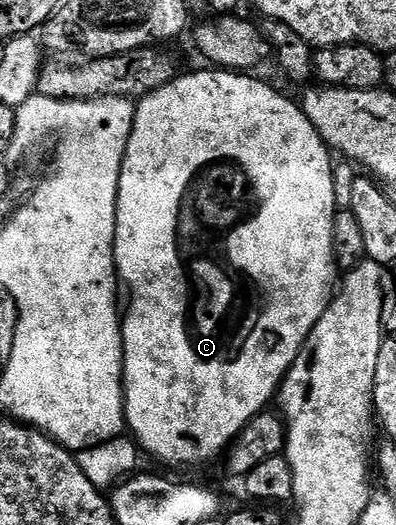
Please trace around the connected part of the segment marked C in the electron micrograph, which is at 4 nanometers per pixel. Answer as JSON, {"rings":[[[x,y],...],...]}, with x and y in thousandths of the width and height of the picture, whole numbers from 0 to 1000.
{"rings":[[[520,130],[500,133],[492,141],[452,139],[439,154],[414,160],[414,168],[394,168],[394,175],[371,179],[346,196],[338,213],[338,234],[323,267],[318,295],[308,307],[303,328],[303,350],[298,352],[298,394],[293,396],[293,442],[288,444],[288,505],[301,531],[328,550],[328,585],[316,585],[306,600],[308,617],[308,752],[318,756],[318,808],[338,842],[361,859],[369,857],[389,872],[422,880],[429,888],[510,888],[530,880],[540,870],[568,867],[578,859],[588,840],[621,810],[659,783],[674,779],[694,764],[702,737],[722,722],[722,710],[737,701],[747,678],[763,669],[763,659],[778,648],[788,625],[798,625],[798,610],[818,602],[818,594],[833,583],[846,564],[848,547],[859,537],[859,516],[851,499],[843,497],[843,467],[838,465],[838,427],[843,411],[856,398],[843,364],[843,320],[846,310],[833,309],[838,299],[811,259],[778,229],[778,221],[750,192],[720,187],[702,171],[689,171],[672,156],[652,149],[629,149],[621,137],[593,137],[581,131]]]}

